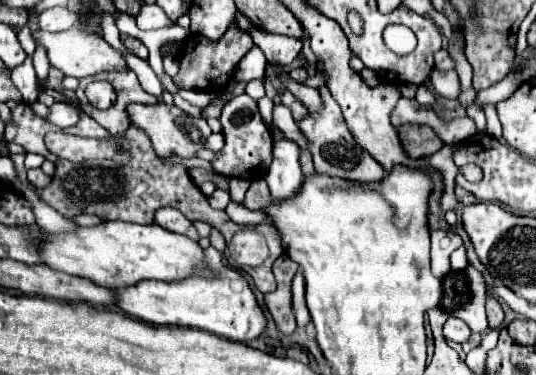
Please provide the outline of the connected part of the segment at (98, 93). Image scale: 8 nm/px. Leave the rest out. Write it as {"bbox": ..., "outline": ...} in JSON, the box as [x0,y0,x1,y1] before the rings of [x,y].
{"bbox":[86,81,116,109],"outline":[[[104,81],[90,83],[86,87],[86,97],[88,97],[90,105],[94,105],[98,109],[108,109],[116,101],[116,93],[114,93],[112,85],[104,83]]]}

